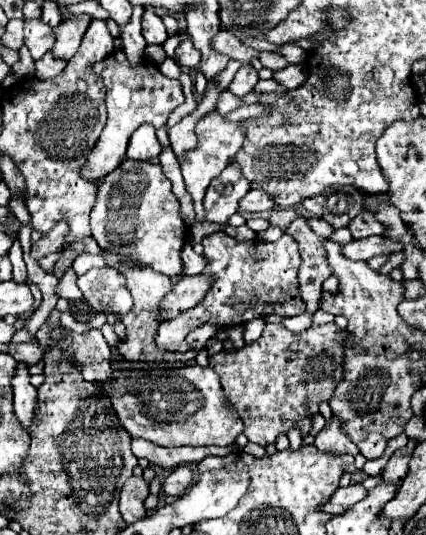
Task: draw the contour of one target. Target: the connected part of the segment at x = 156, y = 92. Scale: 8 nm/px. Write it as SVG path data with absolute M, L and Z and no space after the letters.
M115 49L105 61L95 63L93 71L105 81L105 87L107 87L105 103L107 103L109 117L99 141L95 143L95 149L89 153L89 161L83 167L83 177L91 181L99 181L107 173L115 171L117 165L125 159L129 137L139 125L151 123L155 129L161 129L167 123L167 117L171 115L171 111L177 105L181 105L185 97L181 91L181 83L177 79L165 77L159 71L159 67L147 59L143 59L139 65L129 65L123 49Z

